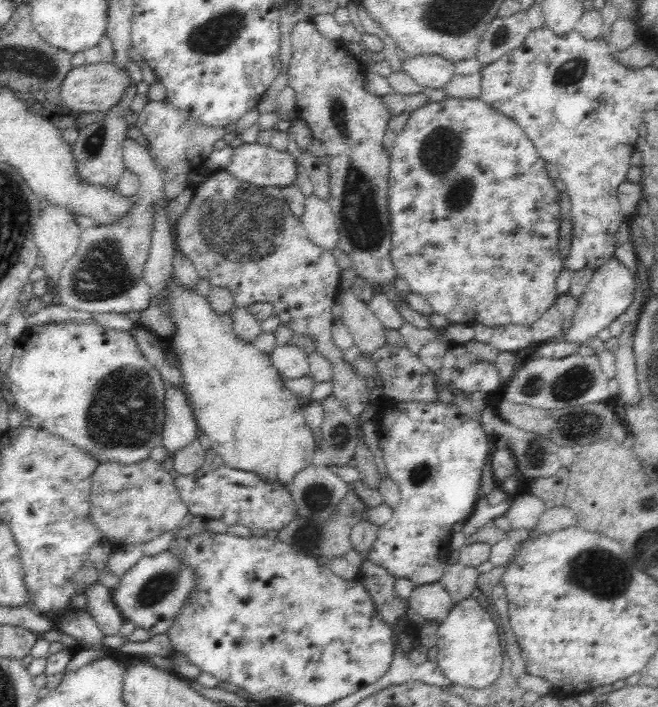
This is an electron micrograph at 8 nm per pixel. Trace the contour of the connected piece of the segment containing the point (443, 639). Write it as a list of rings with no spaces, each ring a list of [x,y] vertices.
[[[474,598],[462,600],[456,608],[449,611],[448,616],[439,623],[437,636],[434,665],[438,665],[449,685],[459,684],[468,688],[483,689],[498,680],[502,672],[504,654],[498,627],[486,608]]]

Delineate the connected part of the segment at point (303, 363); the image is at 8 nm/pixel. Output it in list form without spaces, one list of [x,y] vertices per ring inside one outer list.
[[[295,344],[278,345],[270,355],[282,378],[304,378],[310,372],[308,354]]]

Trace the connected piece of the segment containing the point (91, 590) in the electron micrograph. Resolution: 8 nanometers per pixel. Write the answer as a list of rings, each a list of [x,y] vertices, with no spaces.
[[[101,582],[90,584],[86,590],[88,612],[97,622],[102,633],[108,636],[119,636],[126,620],[112,601],[112,591]]]

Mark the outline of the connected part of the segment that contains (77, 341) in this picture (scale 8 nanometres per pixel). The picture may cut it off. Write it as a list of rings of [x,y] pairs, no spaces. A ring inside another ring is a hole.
[[[48,323],[40,324],[27,329],[15,341],[15,353],[10,364],[8,375],[10,376],[10,391],[14,394],[15,406],[25,416],[30,418],[32,425],[36,425],[46,432],[58,435],[69,440],[74,446],[90,453],[99,463],[118,462],[122,464],[136,464],[150,456],[150,451],[162,442],[163,428],[165,423],[165,394],[166,387],[158,368],[154,367],[142,354],[137,340],[132,336],[131,331],[117,331],[111,328],[104,328],[98,323]]]

